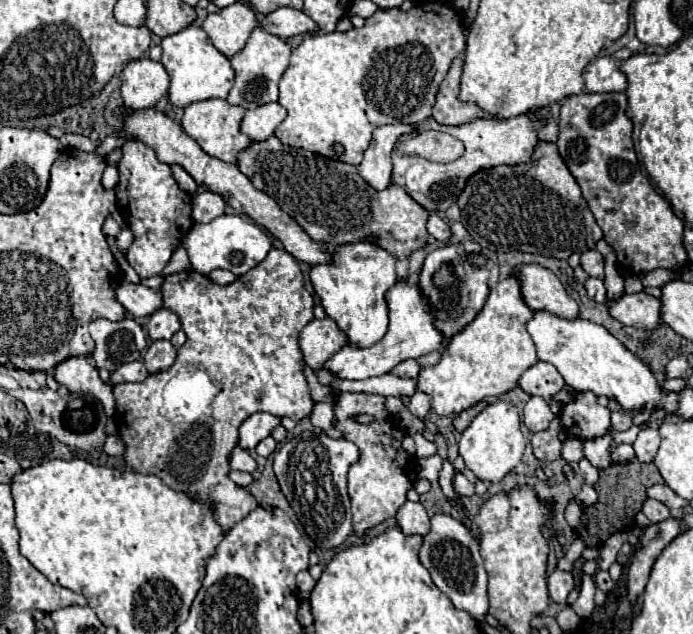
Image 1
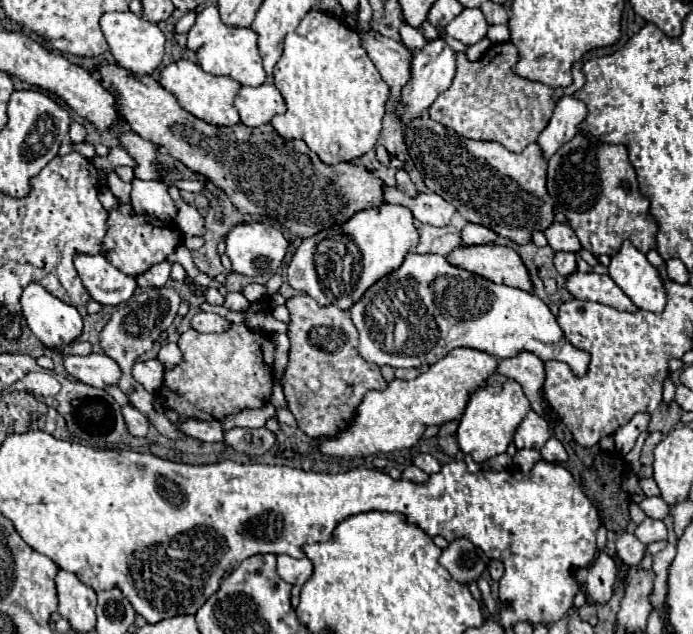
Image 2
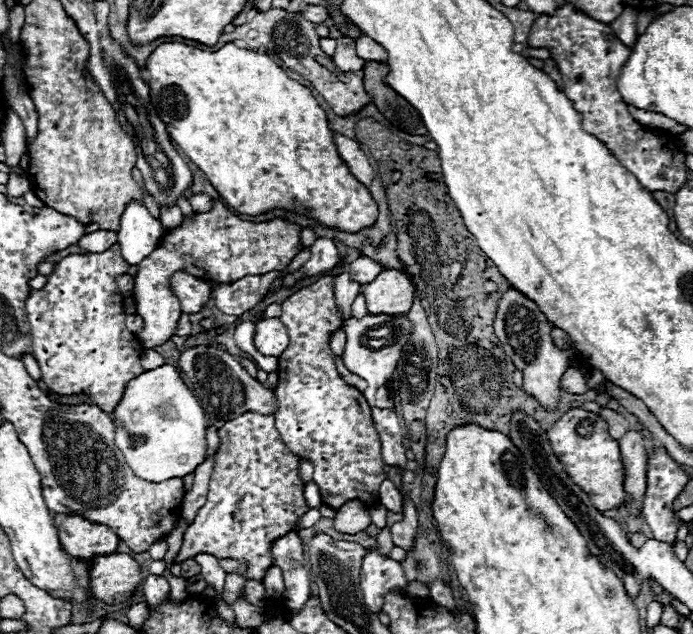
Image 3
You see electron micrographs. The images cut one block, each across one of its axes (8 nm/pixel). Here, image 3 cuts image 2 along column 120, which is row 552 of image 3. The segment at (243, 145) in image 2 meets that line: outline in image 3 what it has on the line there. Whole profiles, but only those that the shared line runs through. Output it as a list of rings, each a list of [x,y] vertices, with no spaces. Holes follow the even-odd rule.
[[[54,514],[54,524],[58,528],[62,548],[72,558],[92,560],[94,556],[114,554],[118,550],[120,538],[104,524],[94,524],[82,516],[64,514]]]

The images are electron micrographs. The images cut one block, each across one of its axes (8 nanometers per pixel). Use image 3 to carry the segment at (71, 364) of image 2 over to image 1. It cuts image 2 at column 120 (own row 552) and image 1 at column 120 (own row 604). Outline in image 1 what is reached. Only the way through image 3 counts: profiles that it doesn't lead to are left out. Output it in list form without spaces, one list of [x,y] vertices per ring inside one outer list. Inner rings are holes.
[[[138,360],[138,362],[122,364],[122,366],[110,376],[110,382],[112,382],[112,386],[114,386],[114,384],[120,384],[120,382],[142,382],[142,380],[146,380],[146,376],[148,376],[148,370],[146,370],[144,364]]]

